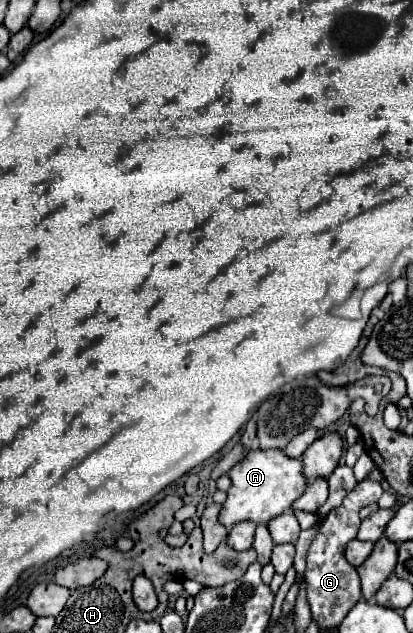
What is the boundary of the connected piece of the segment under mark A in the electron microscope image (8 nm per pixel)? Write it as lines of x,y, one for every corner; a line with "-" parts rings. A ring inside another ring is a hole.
280,449
270,451
250,451
238,465
230,469
230,489
228,499
222,505
218,521
228,529
240,521
254,521
254,523
268,523
270,519
282,515
290,509
290,505
304,493
308,481
302,475
302,461
284,457

